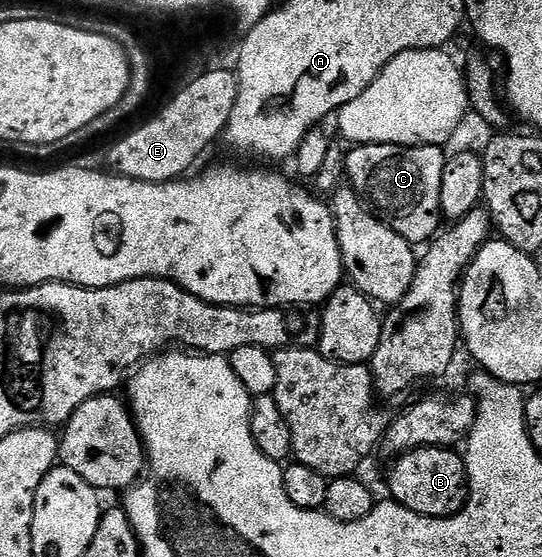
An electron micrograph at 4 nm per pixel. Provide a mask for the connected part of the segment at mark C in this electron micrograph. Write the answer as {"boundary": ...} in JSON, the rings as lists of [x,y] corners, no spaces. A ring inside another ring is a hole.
{"boundary":[[[361,143],[346,152],[345,179],[393,233],[412,245],[426,245],[441,231],[441,173],[445,173],[448,160],[443,150],[434,143],[420,143],[418,147]]]}

